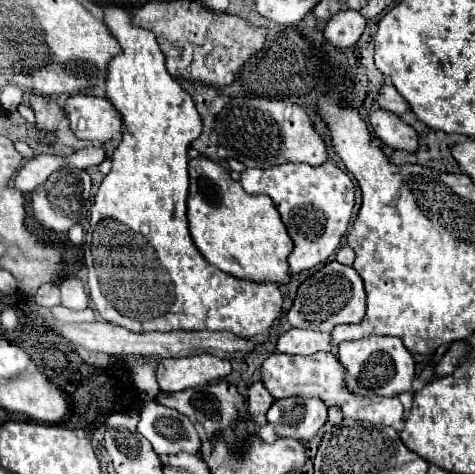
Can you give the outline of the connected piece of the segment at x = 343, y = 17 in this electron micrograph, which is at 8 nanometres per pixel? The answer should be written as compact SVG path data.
M340 11L326 23L324 37L336 47L354 45L366 27L366 19L358 11Z

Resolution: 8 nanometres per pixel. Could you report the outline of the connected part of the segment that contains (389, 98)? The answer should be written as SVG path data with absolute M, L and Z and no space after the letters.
M386 79L384 87L382 87L380 93L378 93L378 105L380 105L382 109L386 109L386 111L396 113L396 115L402 115L402 113L408 109L406 99L402 99L402 95L394 89L394 85L392 85L388 79Z

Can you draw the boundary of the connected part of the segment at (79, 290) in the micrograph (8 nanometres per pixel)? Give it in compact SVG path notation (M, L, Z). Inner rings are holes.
M66 279L60 287L60 305L80 311L88 307L88 293L80 279Z

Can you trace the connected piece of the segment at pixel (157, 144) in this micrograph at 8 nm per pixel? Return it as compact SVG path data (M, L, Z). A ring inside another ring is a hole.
M102 5L102 15L104 15L104 23L110 29L110 33L118 39L122 53L116 55L110 63L108 63L108 71L106 71L106 95L108 99L112 99L114 107L122 113L124 117L124 137L122 143L118 145L118 149L112 153L112 171L104 177L96 201L92 205L90 211L90 227L86 233L86 243L84 243L84 259L86 259L86 267L88 267L88 287L90 287L90 299L94 303L94 309L98 311L98 315L104 321L110 321L114 325L122 325L126 329L132 329L134 332L168 332L174 329L182 329L182 331L198 331L198 329L208 329L208 331L232 331L236 335L242 337L254 337L266 329L270 329L270 325L274 323L274 319L278 317L280 309L282 309L282 295L280 289L276 287L276 283L250 283L250 281L240 281L234 279L230 275L224 275L220 269L216 269L214 265L210 265L202 253L198 251L198 247L194 245L190 231L188 231L188 219L186 219L186 197L188 197L188 147L190 143L200 135L202 131L202 123L200 123L200 115L192 103L192 97L178 85L178 81L166 71L164 65L164 55L158 47L156 37L152 35L152 31L146 29L138 29L132 23L132 13L124 7L116 7L116 5Z

